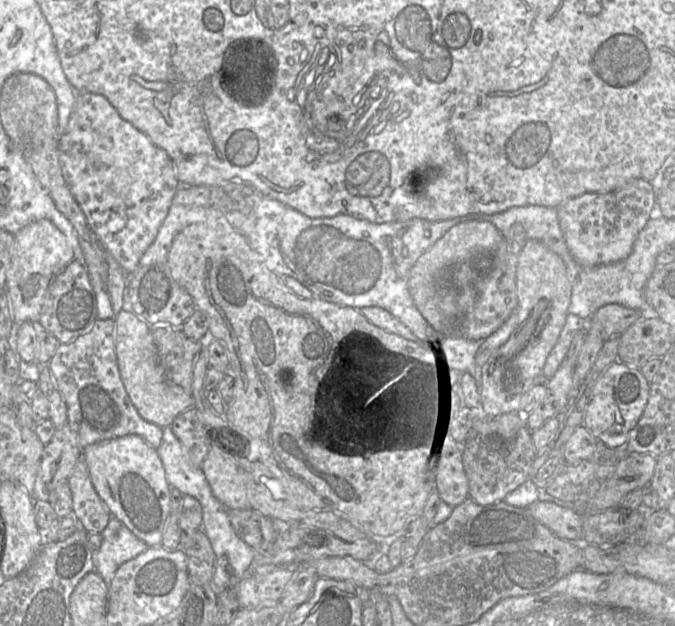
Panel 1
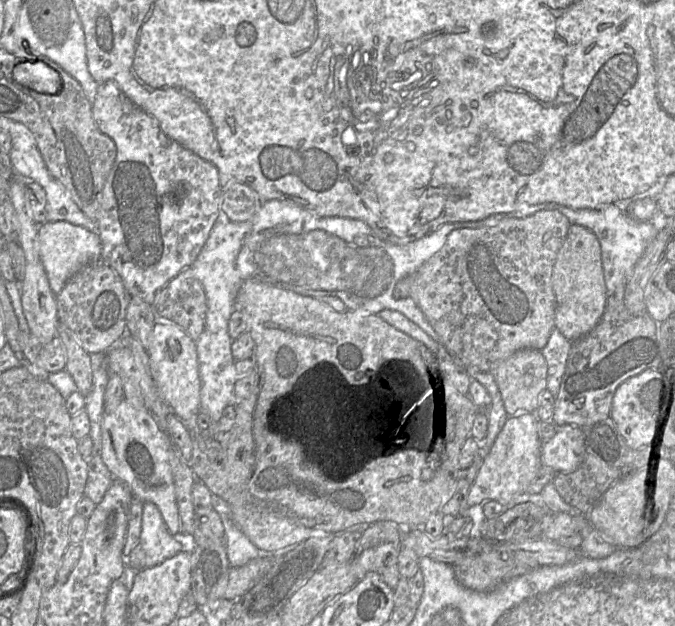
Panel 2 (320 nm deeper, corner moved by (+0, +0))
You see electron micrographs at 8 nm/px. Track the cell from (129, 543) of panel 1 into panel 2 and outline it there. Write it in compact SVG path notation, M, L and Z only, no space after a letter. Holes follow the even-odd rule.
M144 502L139 545L145 553L146 568L154 567L183 551L183 547L168 531L158 507Z

